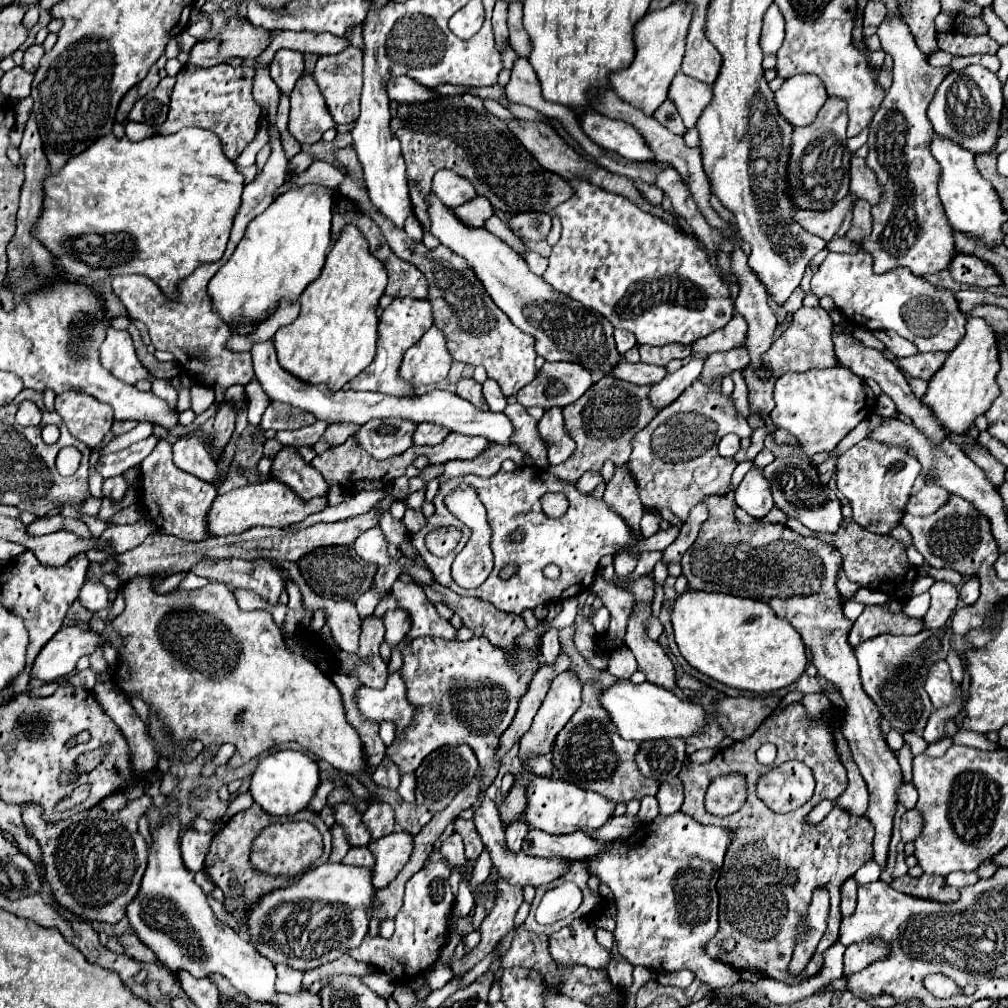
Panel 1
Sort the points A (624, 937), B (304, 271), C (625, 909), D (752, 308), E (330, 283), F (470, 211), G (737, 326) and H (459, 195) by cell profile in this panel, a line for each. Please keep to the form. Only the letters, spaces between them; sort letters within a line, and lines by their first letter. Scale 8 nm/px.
A C
B
D
E
F
G
H

